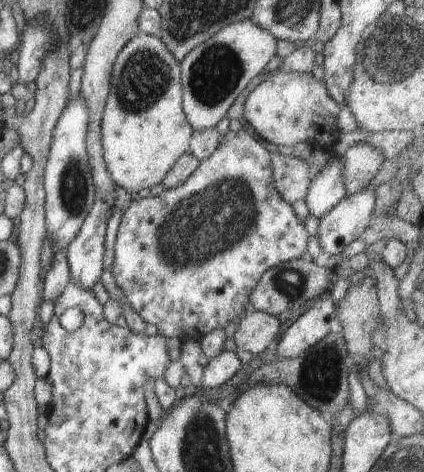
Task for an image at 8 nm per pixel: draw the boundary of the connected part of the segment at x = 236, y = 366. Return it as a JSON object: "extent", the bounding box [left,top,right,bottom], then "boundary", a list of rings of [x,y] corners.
{"extent":[201,350,243,390],"boundary":[[[223,350],[219,356],[210,359],[202,375],[201,390],[218,388],[233,378],[243,367],[238,356],[230,351]]]}

